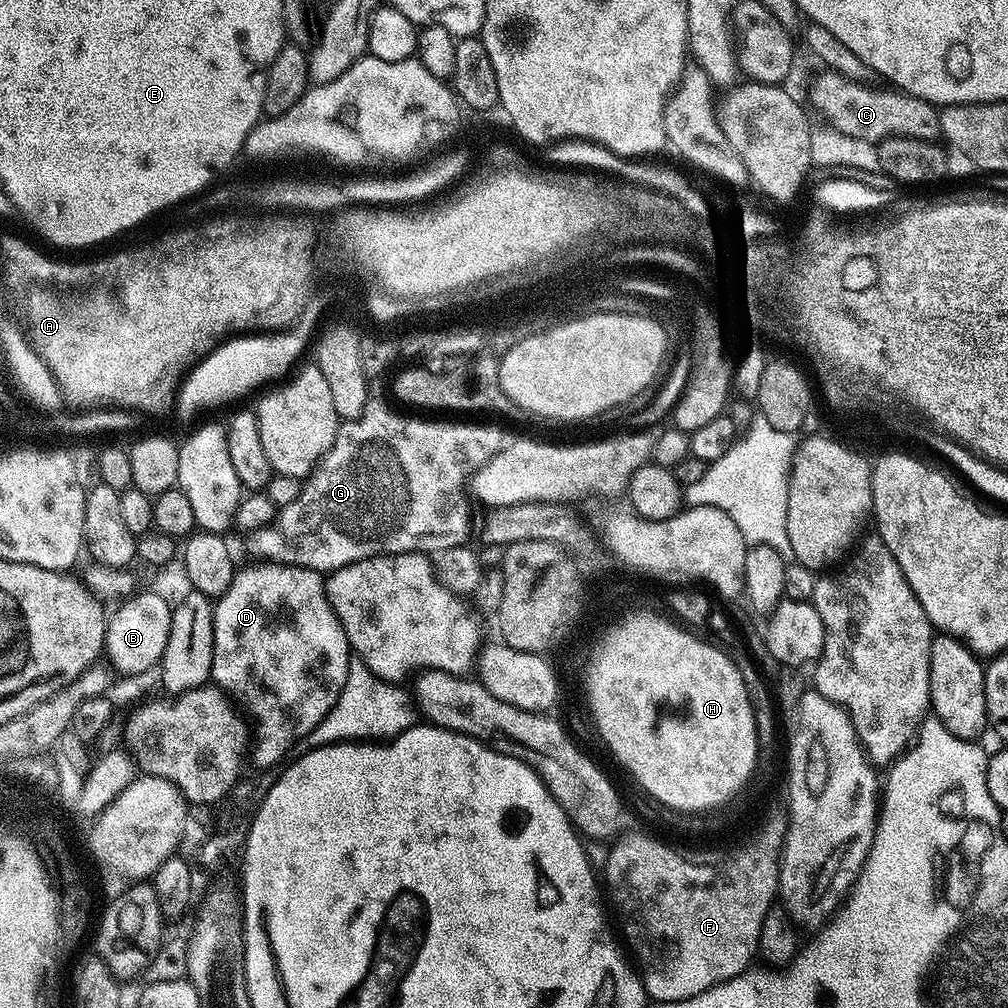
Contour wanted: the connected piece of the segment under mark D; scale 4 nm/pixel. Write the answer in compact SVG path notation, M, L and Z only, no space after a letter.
M254 562L252 564L250 568L246 568L242 572L237 571L232 577L230 586L215 601L212 610L212 617L214 618L214 662L212 663L211 683L225 693L228 700L244 716L246 714L252 719L252 726L250 722L250 756L252 752L253 766L260 768L259 770L272 770L276 768L275 764L296 743L299 742L300 744L306 740L307 736L326 718L331 708L338 702L338 694L342 690L342 686L346 686L350 649L346 634L328 601L328 595L324 589L326 580L321 573L289 564L273 564L271 562Z

